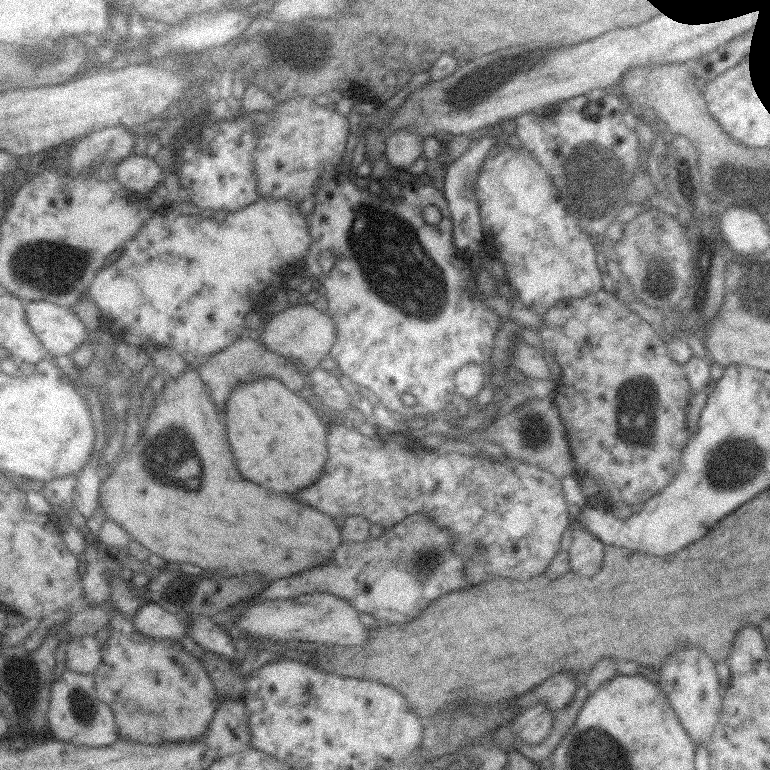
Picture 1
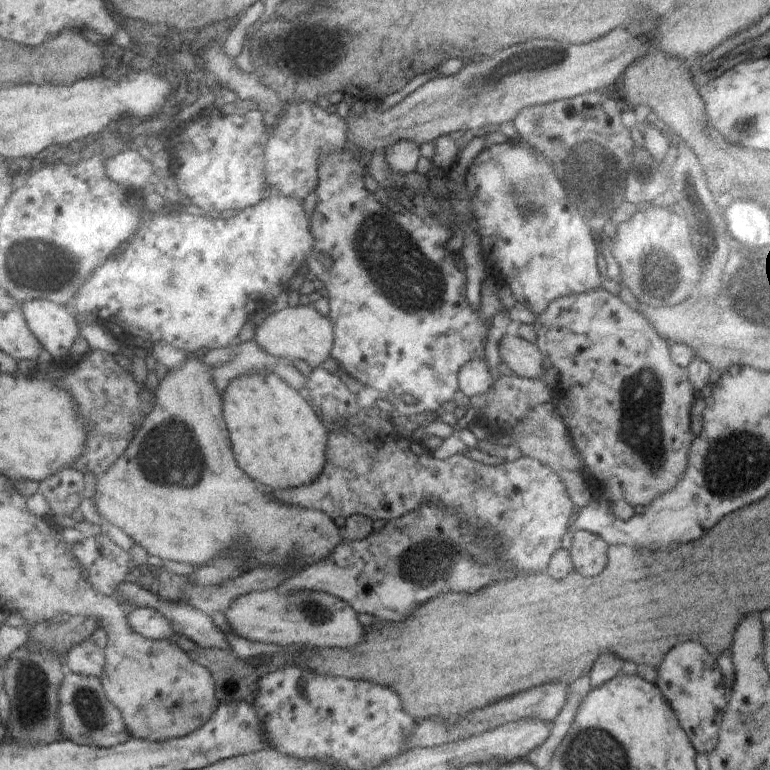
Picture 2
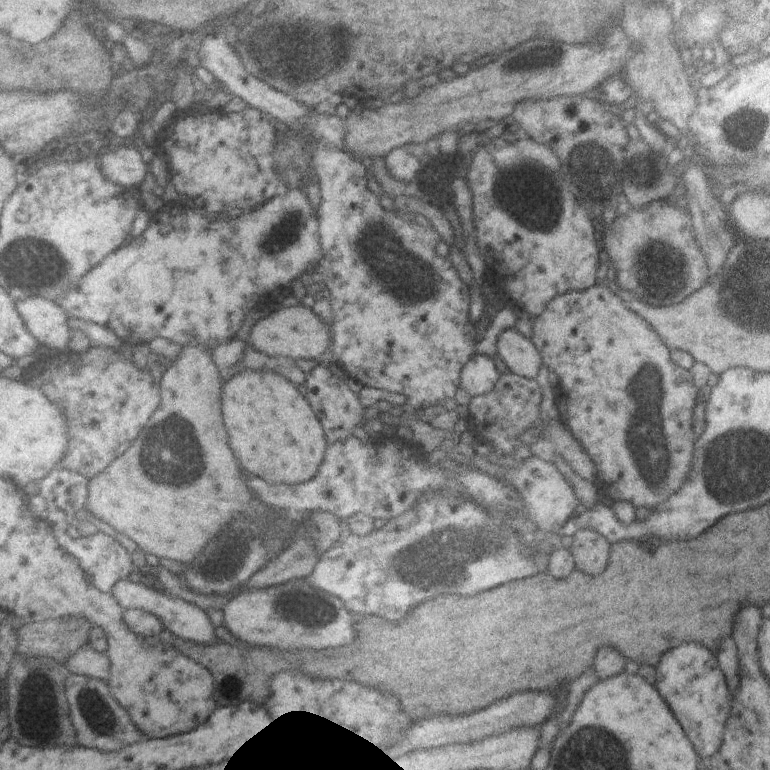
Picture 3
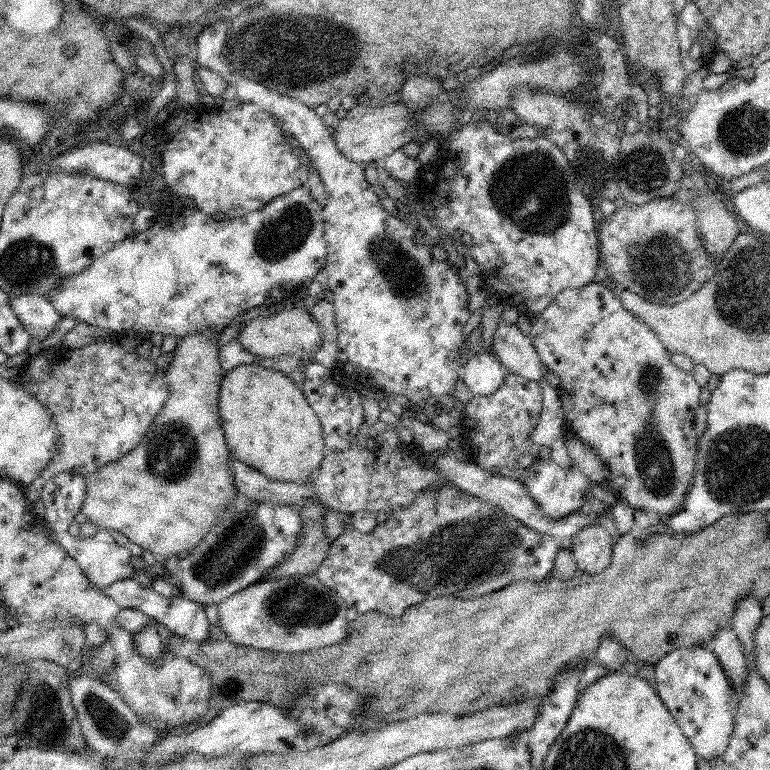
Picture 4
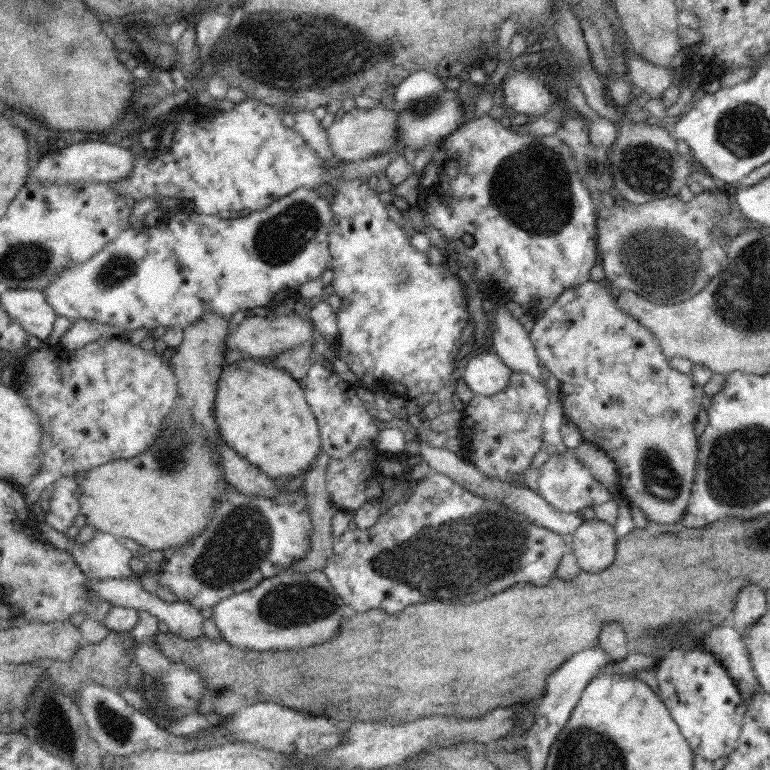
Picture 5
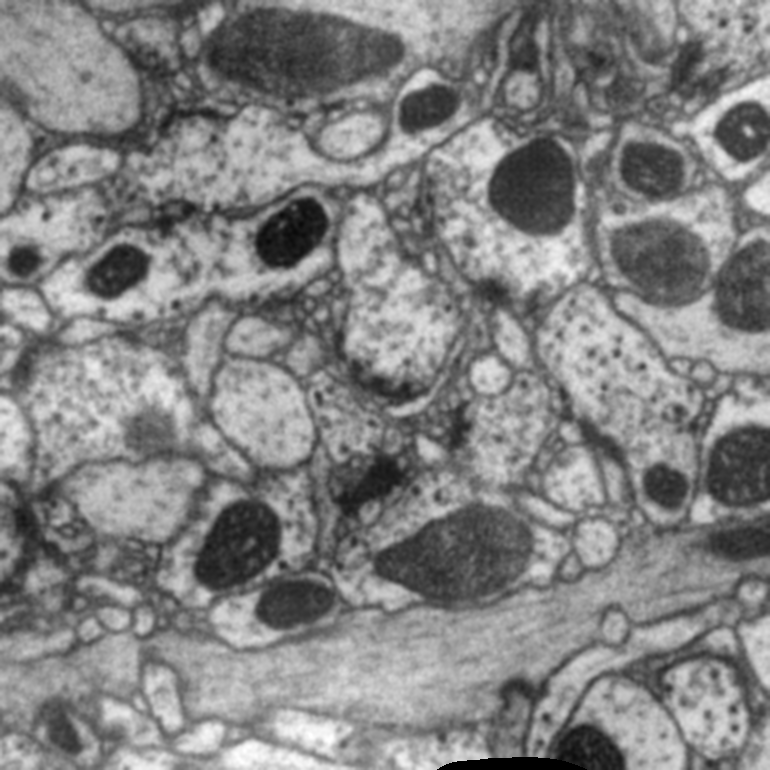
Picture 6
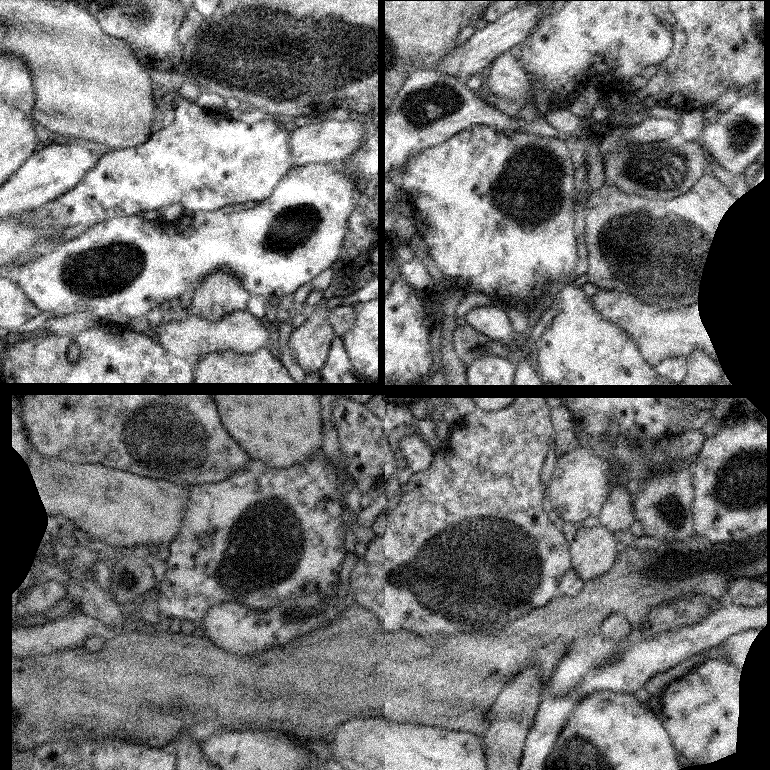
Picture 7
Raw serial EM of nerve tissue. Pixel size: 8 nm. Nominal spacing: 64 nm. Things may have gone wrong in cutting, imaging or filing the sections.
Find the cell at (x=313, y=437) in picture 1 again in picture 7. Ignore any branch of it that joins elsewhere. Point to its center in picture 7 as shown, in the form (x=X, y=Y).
(x=269, y=410)

